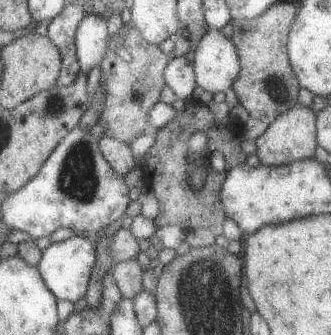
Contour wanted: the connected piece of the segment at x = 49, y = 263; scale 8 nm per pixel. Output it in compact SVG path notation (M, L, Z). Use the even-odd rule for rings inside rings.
M74 234L65 241L52 243L45 248L38 268L43 275L43 279L47 282L48 288L59 300L68 300L74 303L87 295L97 260L95 241L88 240L86 236Z

